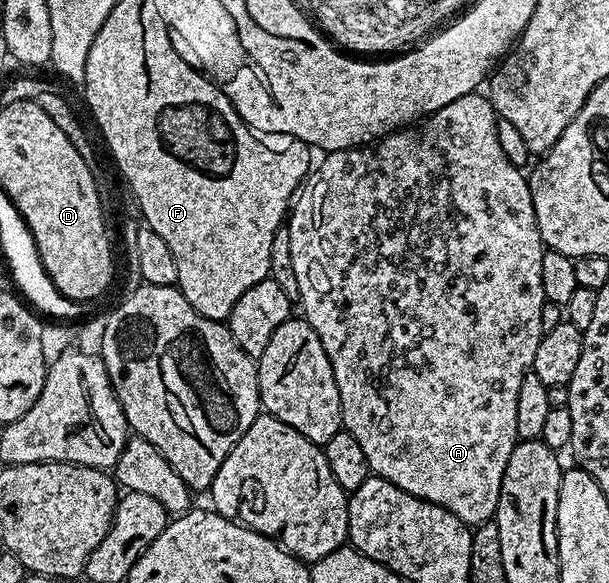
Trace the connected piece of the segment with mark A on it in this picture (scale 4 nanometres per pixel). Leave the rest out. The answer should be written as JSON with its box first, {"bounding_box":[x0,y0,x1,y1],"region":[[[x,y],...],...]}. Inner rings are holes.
{"bounding_box":[285,91,545,526],"region":[[[478,91],[465,94],[461,98],[457,98],[457,102],[449,102],[449,106],[441,106],[441,110],[432,112],[430,116],[424,116],[422,120],[390,132],[388,136],[384,136],[370,144],[353,148],[342,148],[336,152],[326,153],[322,157],[324,160],[320,164],[318,161],[309,183],[298,193],[297,199],[290,209],[289,219],[285,224],[289,232],[293,271],[297,278],[297,290],[299,291],[297,300],[299,304],[303,303],[301,316],[309,326],[313,326],[313,330],[317,330],[317,338],[321,338],[321,346],[325,346],[325,354],[329,354],[329,362],[333,366],[333,378],[337,378],[337,390],[339,391],[341,414],[343,415],[343,428],[349,434],[353,434],[353,438],[357,438],[361,450],[365,450],[365,462],[368,469],[374,475],[381,477],[383,480],[388,480],[393,486],[413,494],[425,502],[433,502],[437,506],[449,510],[454,516],[461,518],[463,524],[468,526],[488,523],[494,517],[497,510],[497,502],[501,494],[501,478],[505,478],[505,466],[509,466],[509,454],[513,454],[515,445],[520,441],[517,434],[517,393],[521,391],[521,378],[525,378],[528,372],[531,371],[533,354],[537,354],[537,346],[544,334],[541,330],[541,306],[545,302],[543,299],[543,287],[541,286],[541,258],[545,251],[545,245],[539,233],[537,218],[533,210],[531,185],[528,177],[521,171],[521,168],[514,165],[506,157],[505,151],[501,148],[500,142],[498,142],[498,119],[495,114],[495,108],[486,95],[479,95]]]}

